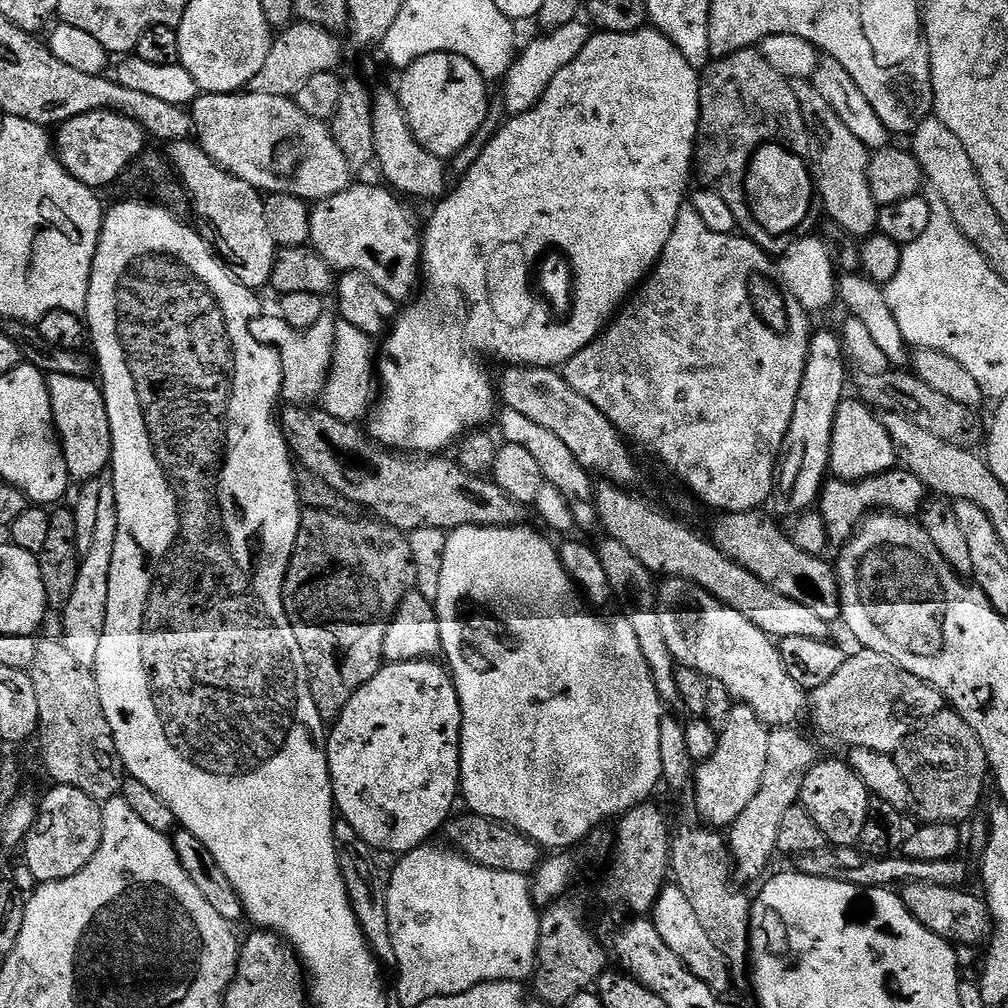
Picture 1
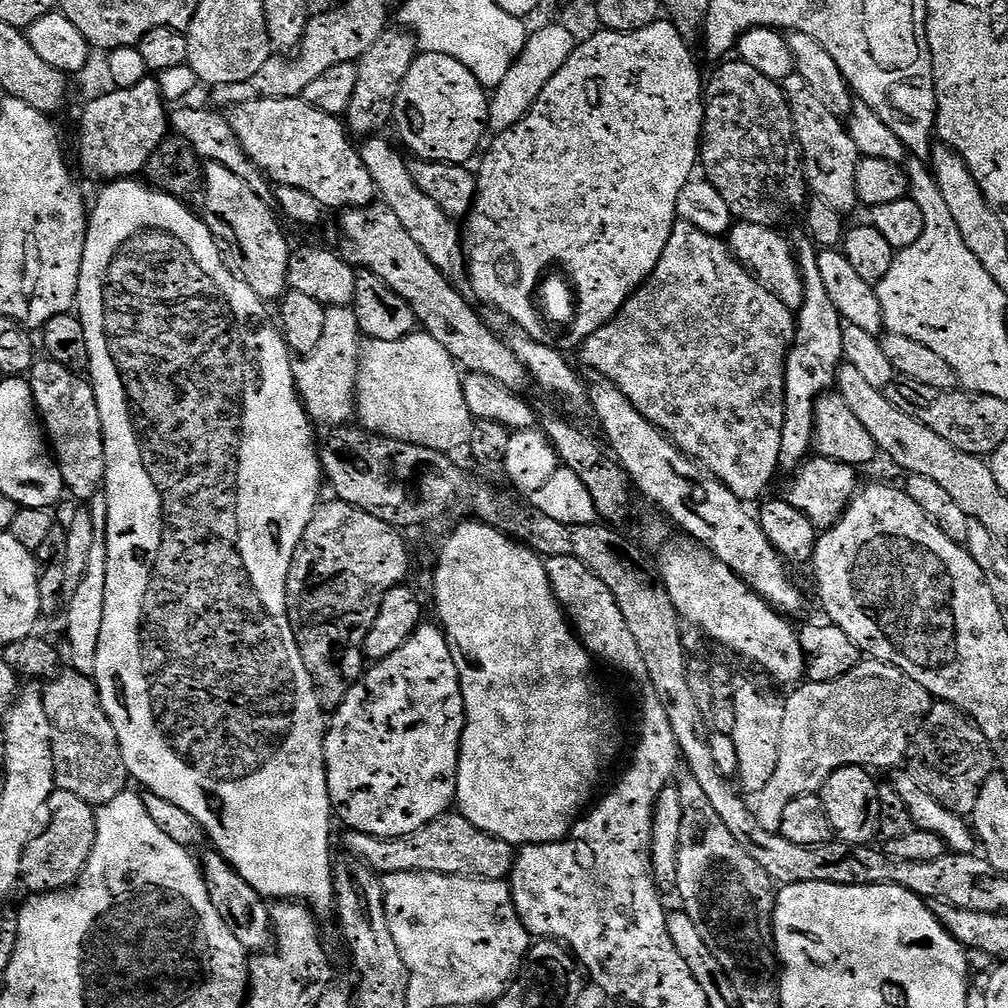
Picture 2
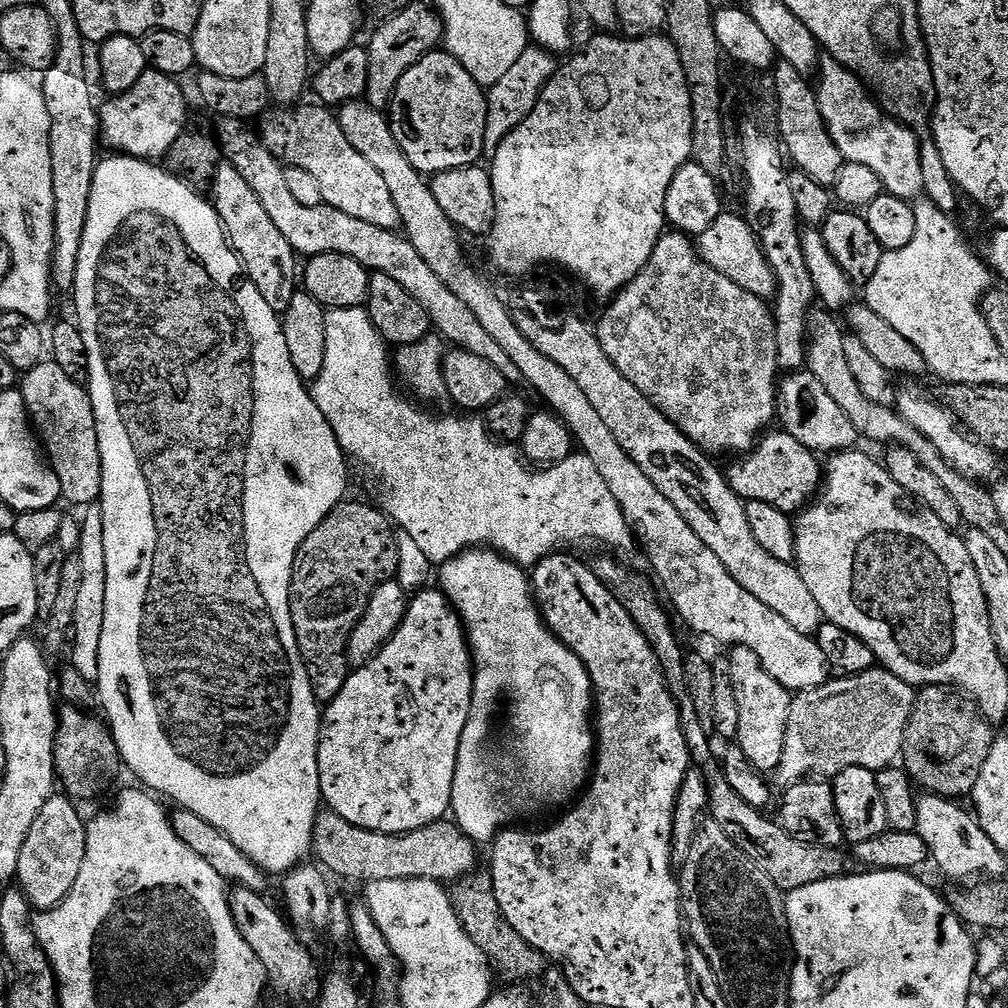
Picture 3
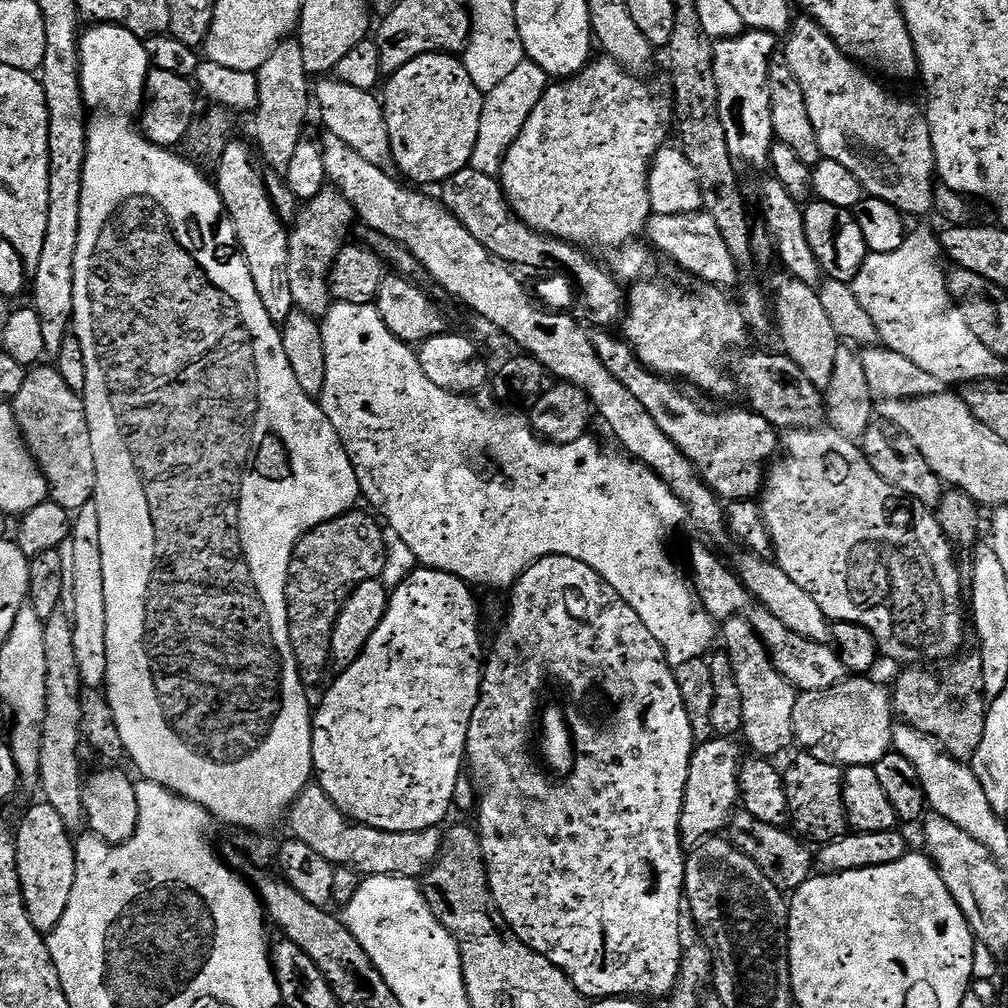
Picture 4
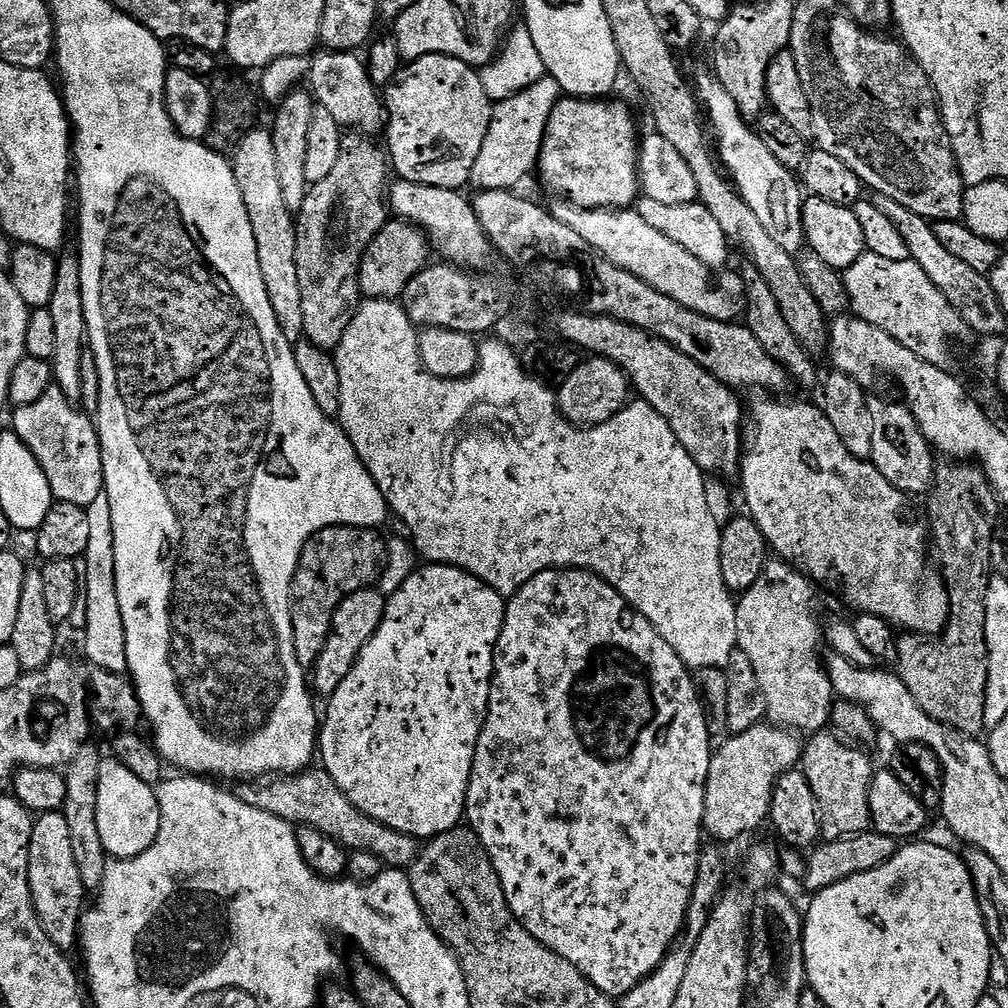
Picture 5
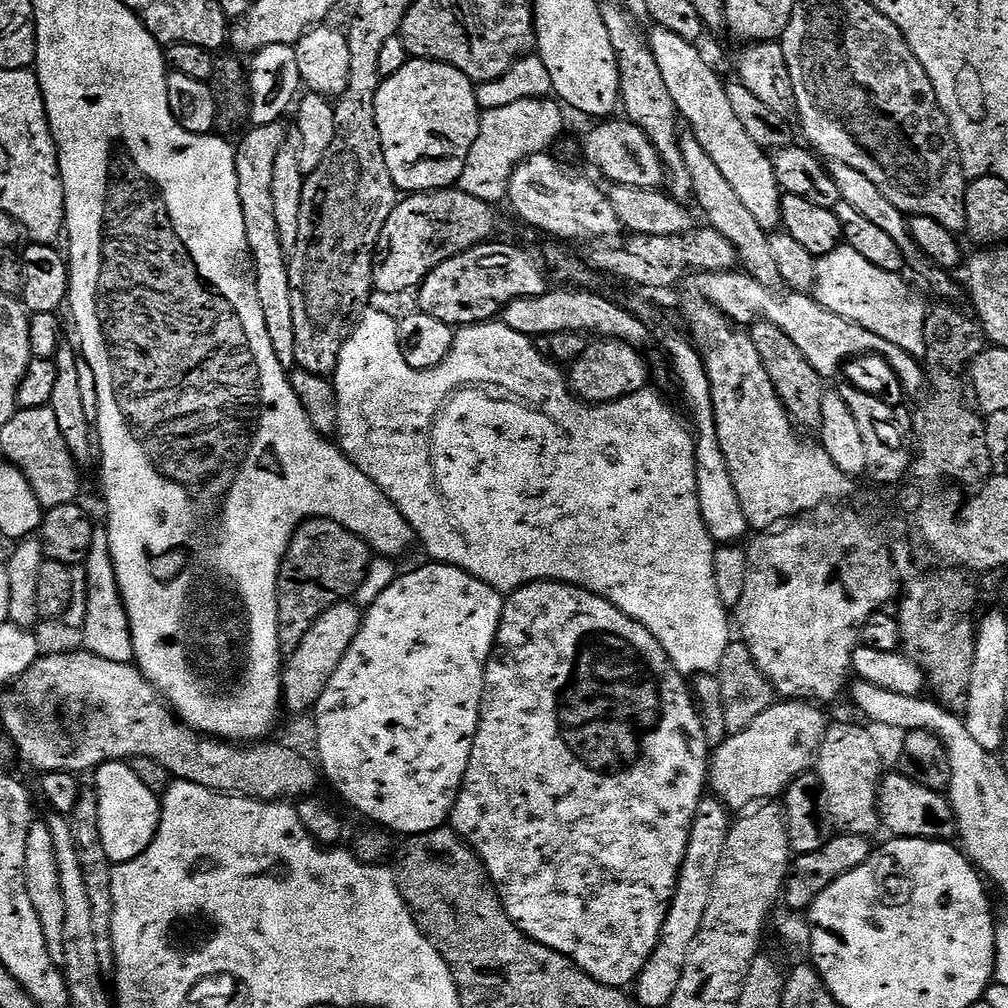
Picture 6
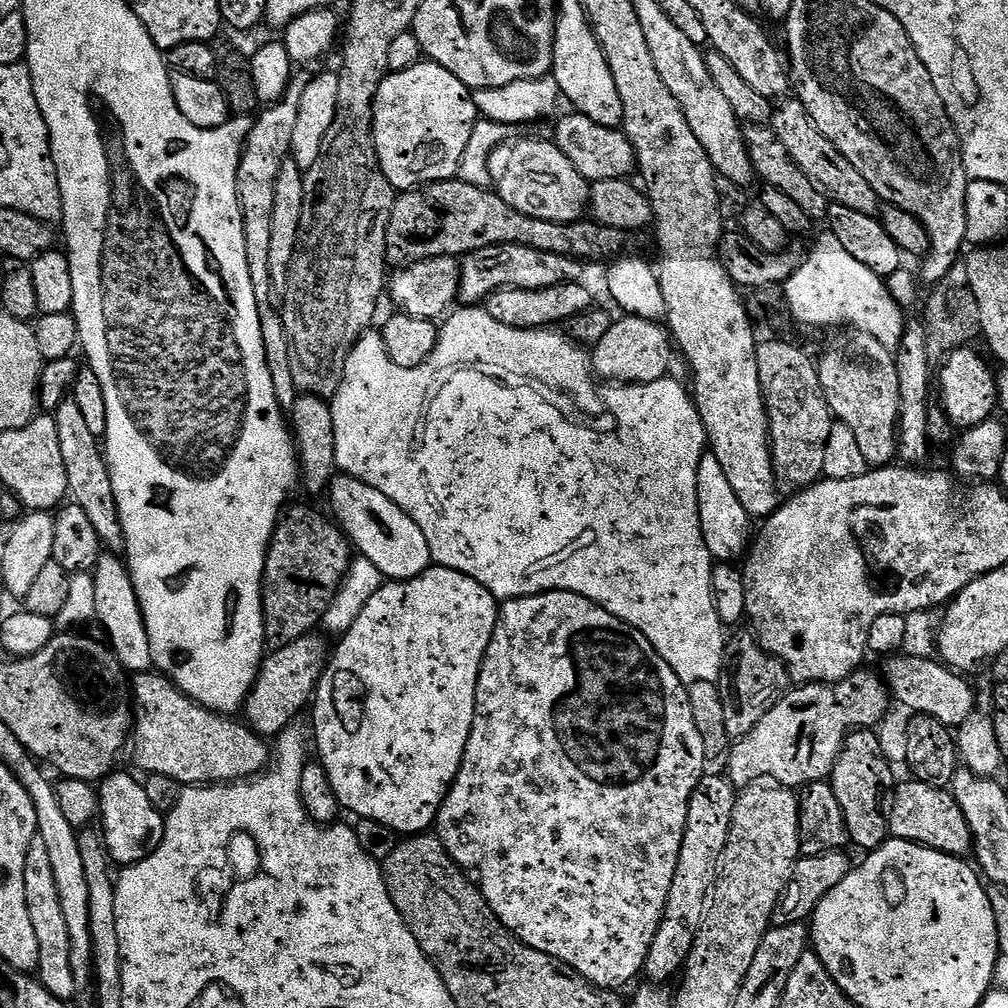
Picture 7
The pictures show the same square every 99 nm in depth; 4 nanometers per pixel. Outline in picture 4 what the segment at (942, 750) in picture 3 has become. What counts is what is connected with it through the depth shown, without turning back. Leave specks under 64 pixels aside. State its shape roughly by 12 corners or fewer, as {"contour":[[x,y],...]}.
{"contour":[[984,663],[908,666],[903,723],[964,762],[984,737]]}

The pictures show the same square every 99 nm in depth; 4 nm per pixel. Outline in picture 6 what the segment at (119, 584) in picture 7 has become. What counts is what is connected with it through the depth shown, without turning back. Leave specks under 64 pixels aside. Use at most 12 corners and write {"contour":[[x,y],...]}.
{"contour":[[95,536],[83,570],[85,651],[134,658],[129,616],[117,586],[109,536]]}

